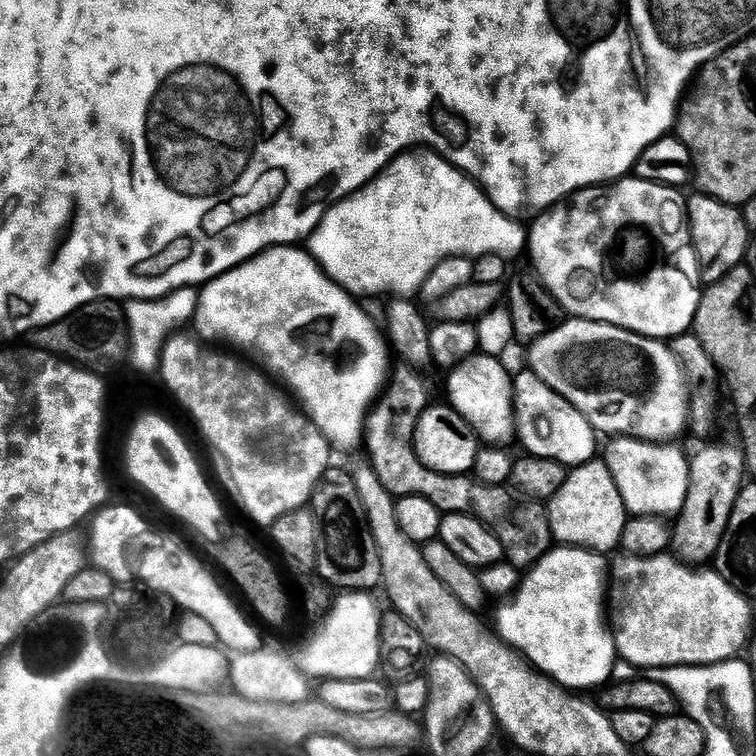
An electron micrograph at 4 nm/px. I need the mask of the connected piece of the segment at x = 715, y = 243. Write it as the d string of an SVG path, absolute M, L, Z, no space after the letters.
M695 195L687 197L686 220L690 225L692 244L700 263L700 279L705 285L710 285L745 263L750 247L750 230L744 221L743 211L737 205L727 204L712 196Z

